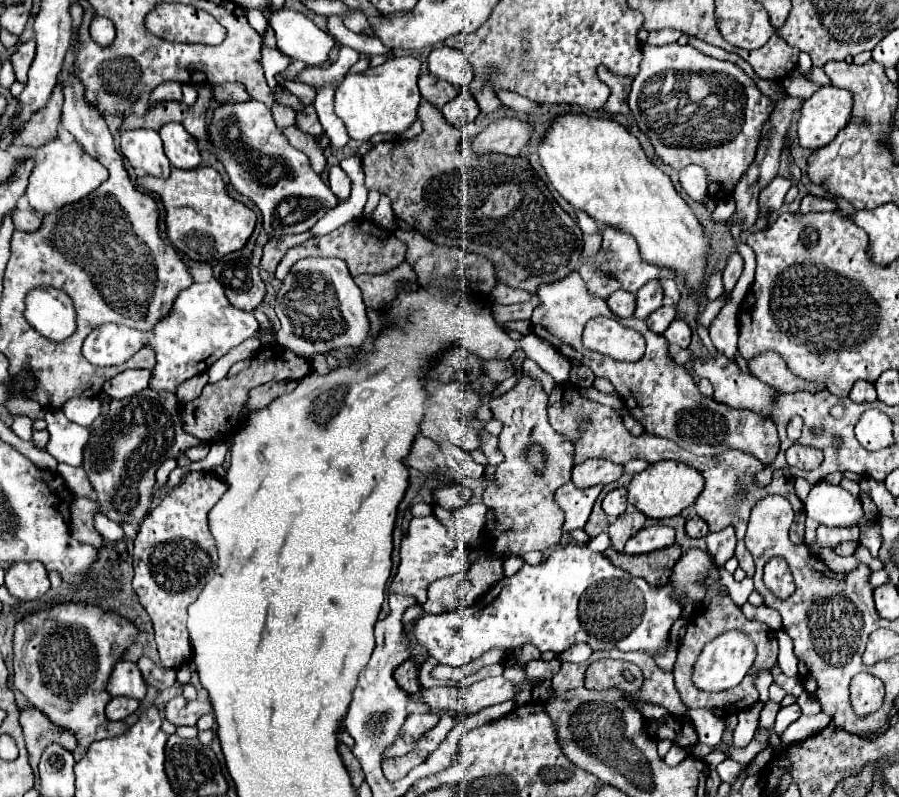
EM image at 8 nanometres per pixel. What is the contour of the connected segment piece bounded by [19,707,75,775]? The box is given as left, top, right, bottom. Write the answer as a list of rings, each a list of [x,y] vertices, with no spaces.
[[[31,707],[19,709],[19,721],[23,727],[23,735],[25,735],[25,743],[29,749],[29,759],[33,761],[31,765],[35,769],[35,775],[37,775],[39,757],[47,745],[59,743],[59,745],[65,745],[65,749],[69,751],[75,749],[73,733],[49,723],[49,719],[45,719],[45,715],[37,709],[31,709]]]

